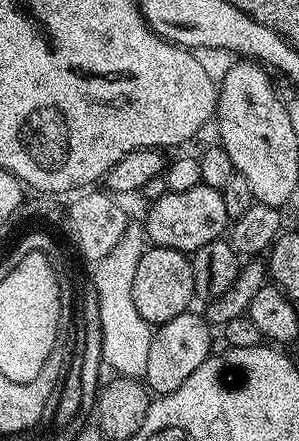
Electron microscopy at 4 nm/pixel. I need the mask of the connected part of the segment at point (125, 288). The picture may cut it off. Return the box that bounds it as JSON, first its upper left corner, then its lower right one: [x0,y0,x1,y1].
[92,224,154,378]

